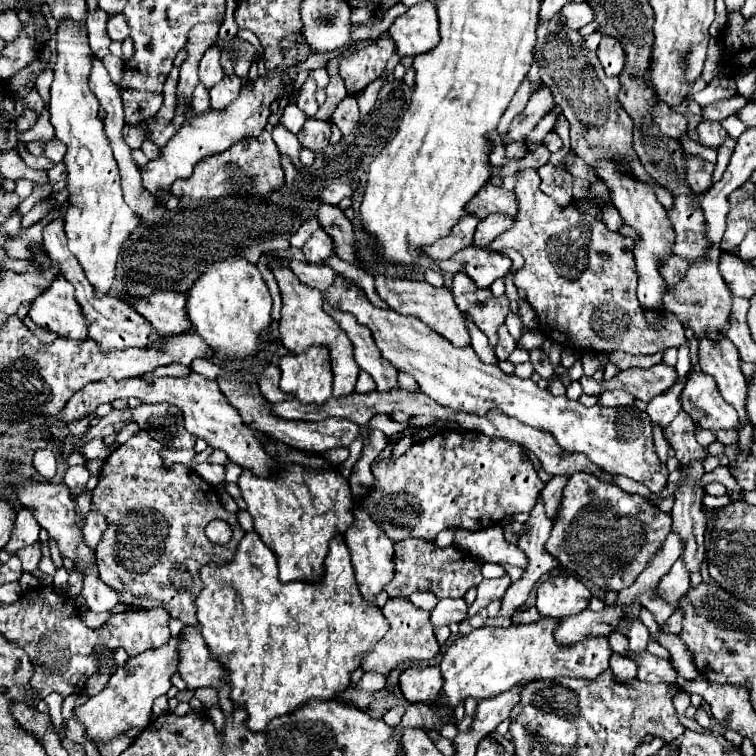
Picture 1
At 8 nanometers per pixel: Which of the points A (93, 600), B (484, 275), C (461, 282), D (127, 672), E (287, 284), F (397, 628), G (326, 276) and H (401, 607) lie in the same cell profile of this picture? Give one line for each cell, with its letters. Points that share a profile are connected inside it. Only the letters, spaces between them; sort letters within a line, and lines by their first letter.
A
B
C
D
E
F H
G

